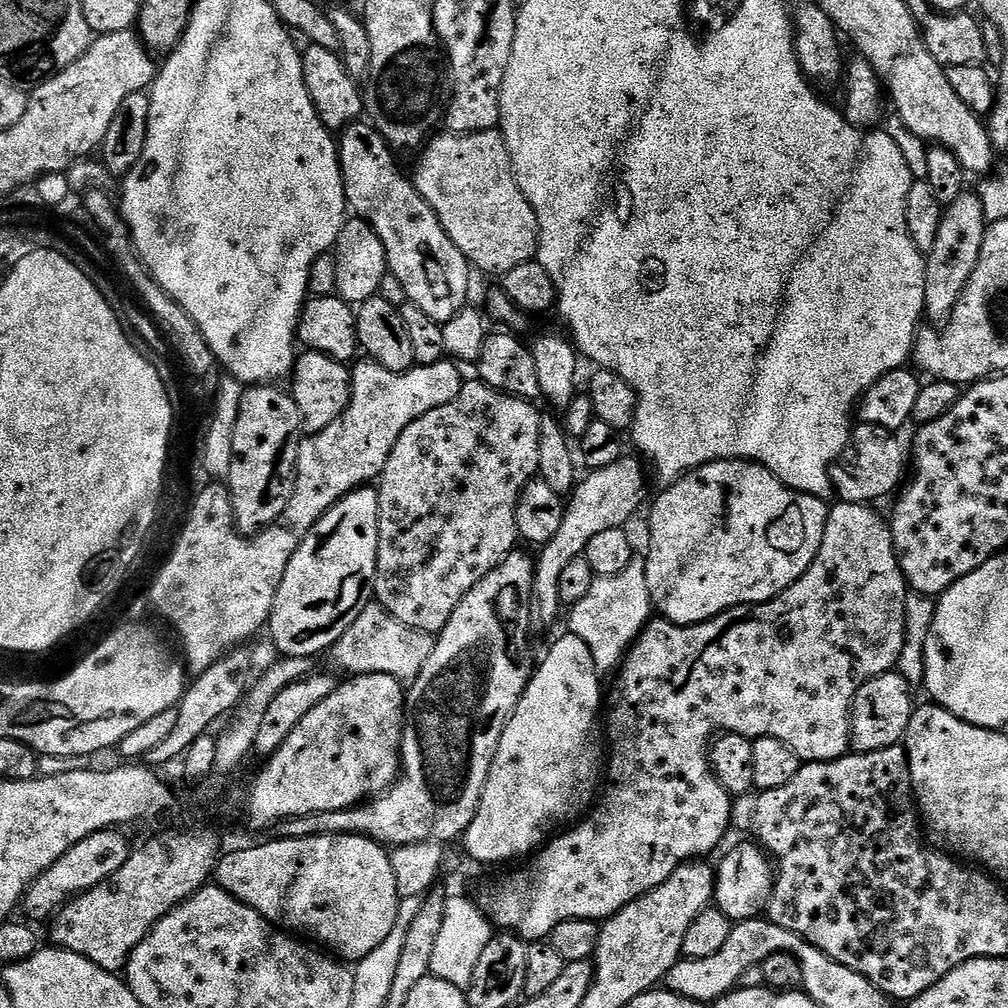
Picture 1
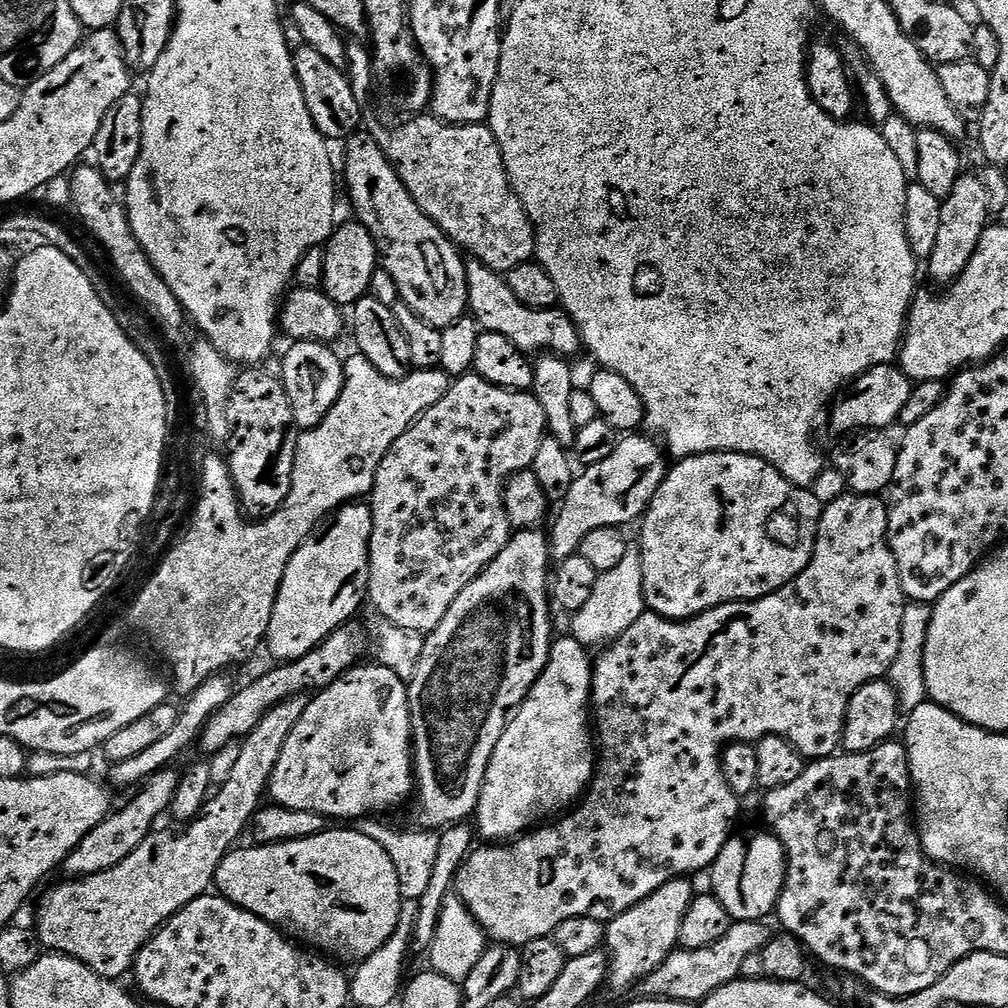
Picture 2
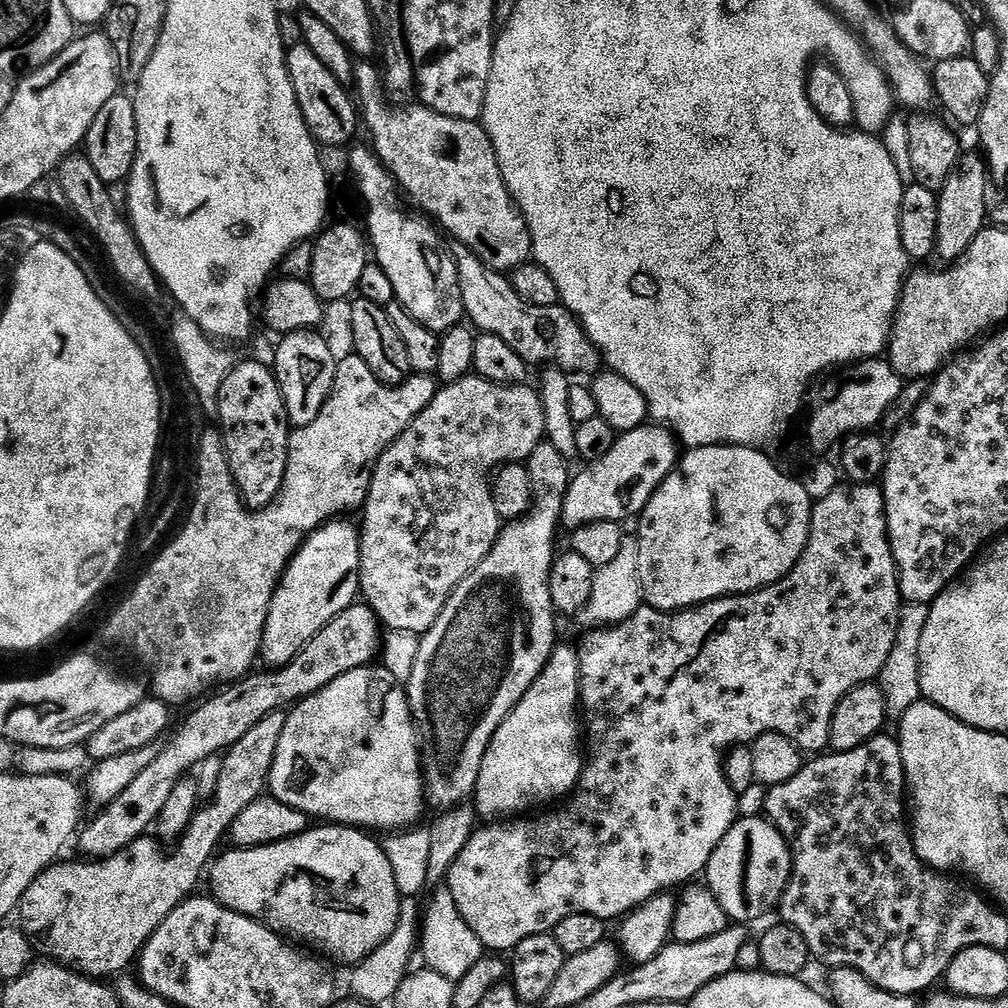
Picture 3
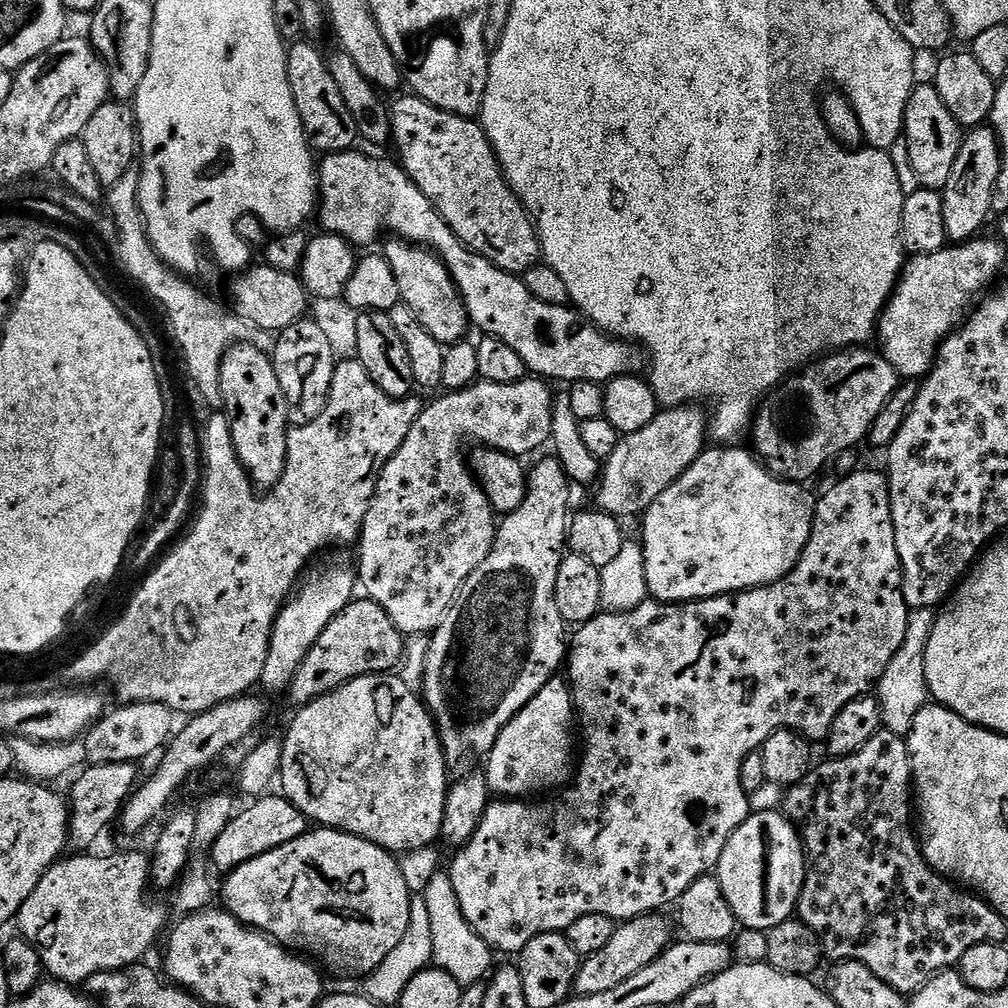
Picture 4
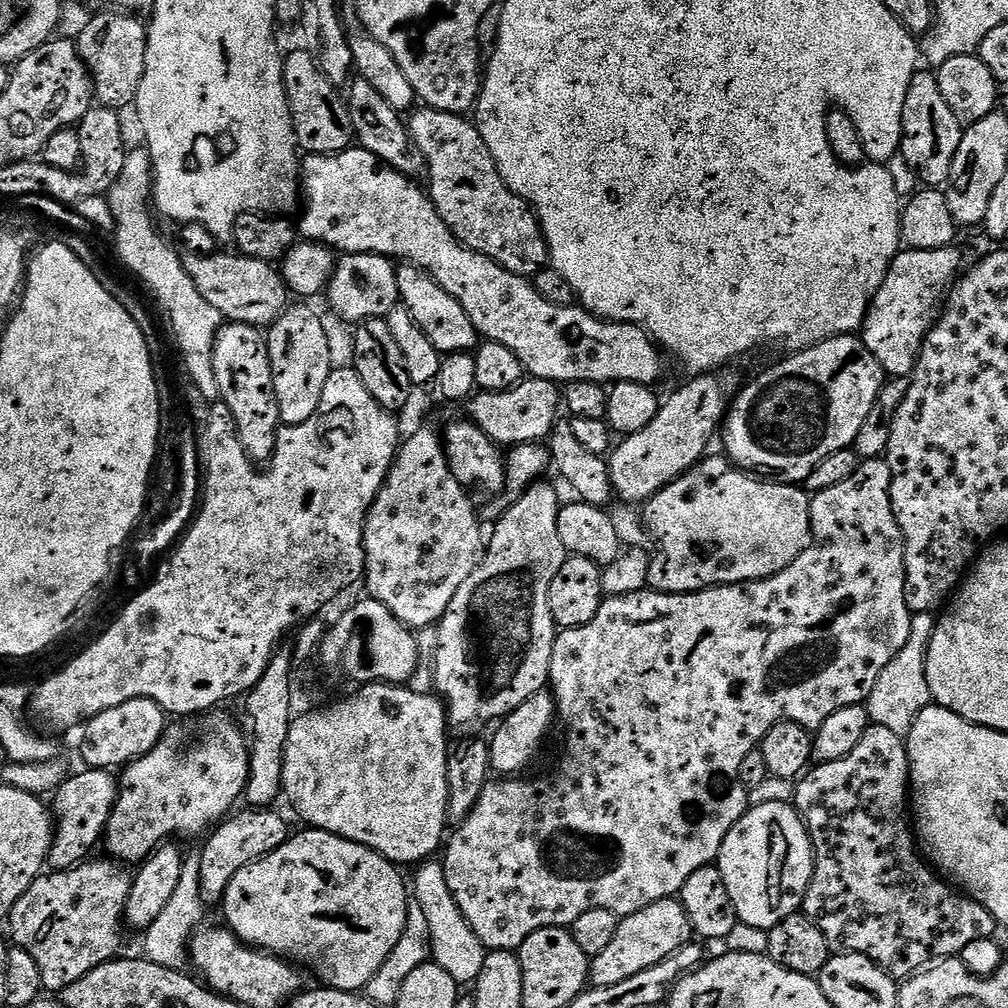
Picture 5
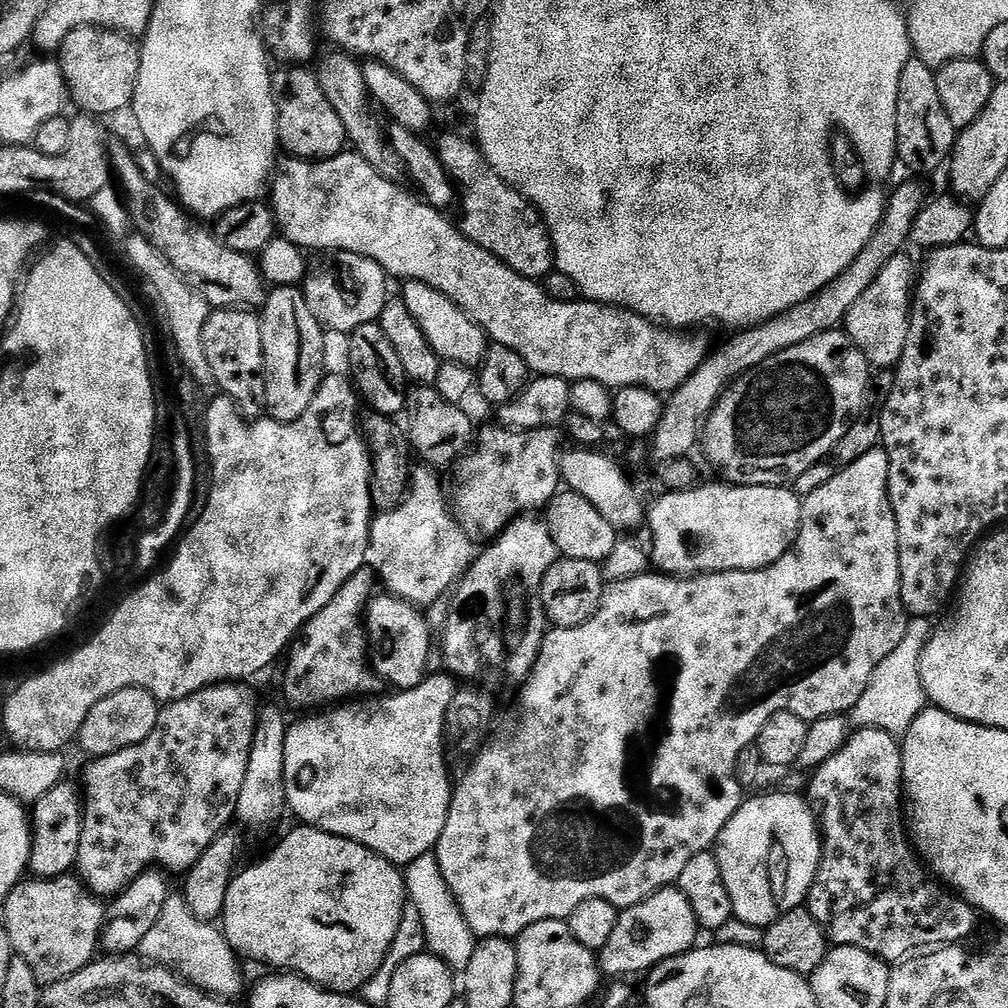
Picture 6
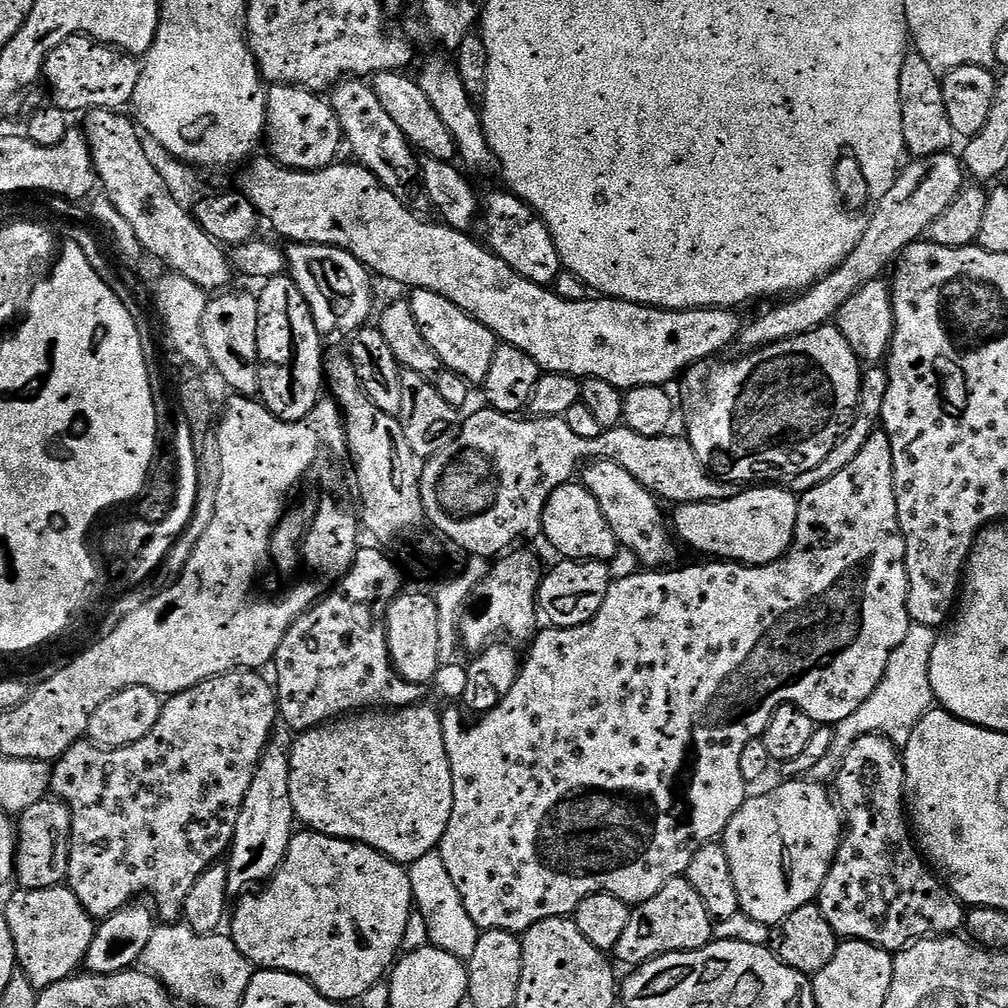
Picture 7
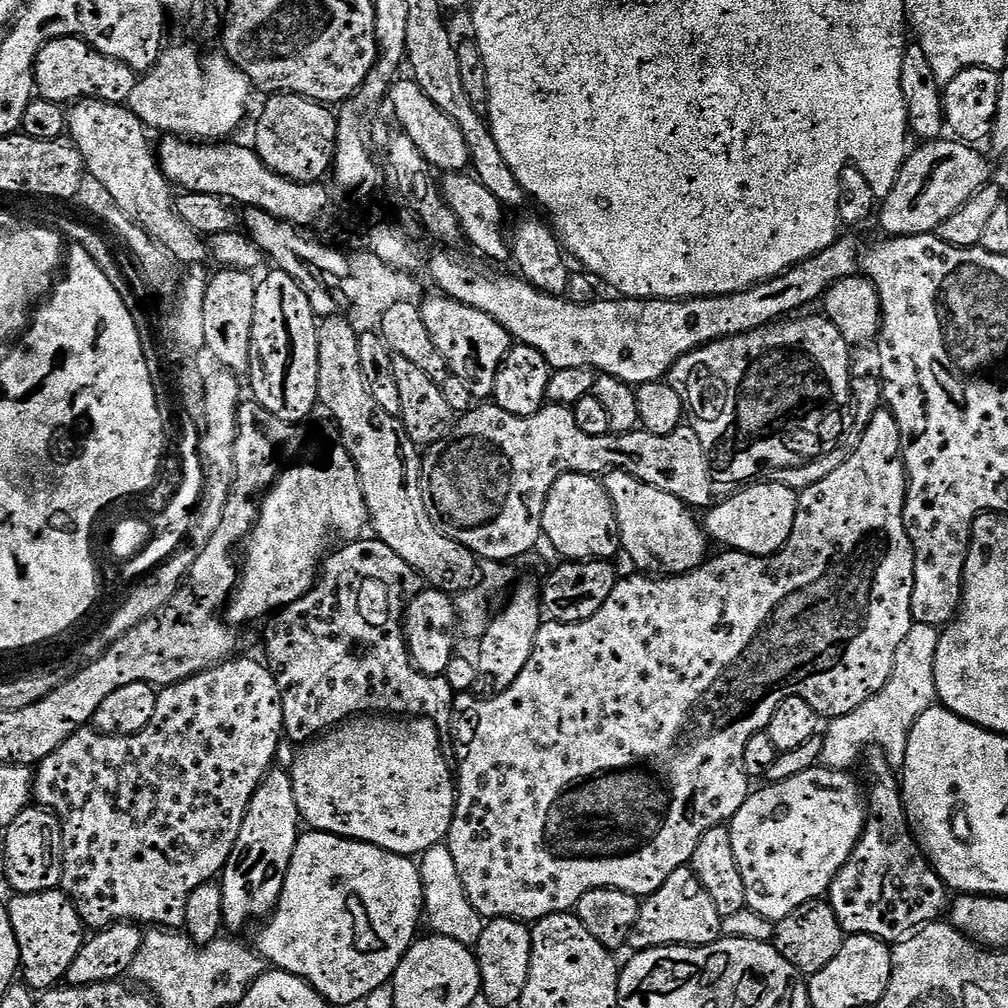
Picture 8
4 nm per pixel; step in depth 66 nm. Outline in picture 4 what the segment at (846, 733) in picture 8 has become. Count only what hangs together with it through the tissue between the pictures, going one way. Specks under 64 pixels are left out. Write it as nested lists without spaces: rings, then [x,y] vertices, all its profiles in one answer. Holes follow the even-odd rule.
[[[917,608],[909,615],[906,638],[898,654],[894,654],[894,658],[886,666],[878,685],[880,718],[883,727],[896,736],[907,737],[908,731],[914,726],[914,718],[918,718],[918,714],[930,700],[924,655],[932,633],[933,619],[934,612],[930,608]]]

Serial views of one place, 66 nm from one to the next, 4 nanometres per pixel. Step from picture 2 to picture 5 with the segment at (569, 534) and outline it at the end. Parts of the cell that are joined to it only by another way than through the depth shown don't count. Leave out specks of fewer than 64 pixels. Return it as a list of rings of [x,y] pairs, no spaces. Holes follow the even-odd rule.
[[[725,366],[715,372],[707,373],[703,376],[692,376],[689,384],[681,386],[677,392],[672,392],[661,403],[658,414],[650,426],[638,430],[633,436],[625,436],[615,445],[614,451],[610,456],[608,472],[612,478],[612,491],[617,497],[619,495],[628,504],[643,505],[652,499],[657,492],[660,492],[677,480],[680,476],[688,472],[695,464],[699,464],[705,459],[709,451],[708,443],[712,440],[712,435],[717,435],[722,421],[738,391],[741,387],[742,380],[736,377],[735,367]]]

